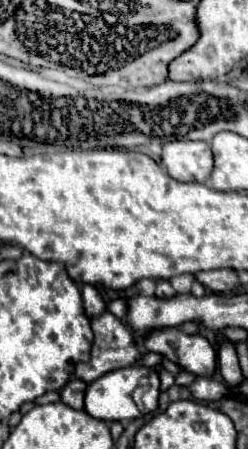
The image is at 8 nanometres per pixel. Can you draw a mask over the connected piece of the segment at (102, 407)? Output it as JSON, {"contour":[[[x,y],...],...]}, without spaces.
{"contour":[[[127,366],[127,368],[121,368],[121,370],[113,370],[109,374],[103,374],[101,378],[93,380],[89,386],[87,386],[87,392],[85,392],[85,410],[89,416],[97,418],[97,420],[105,420],[105,422],[111,422],[111,420],[135,420],[141,416],[139,408],[135,406],[131,394],[137,386],[145,386],[145,384],[157,384],[159,386],[159,376],[153,368],[145,368],[145,366]]]}

